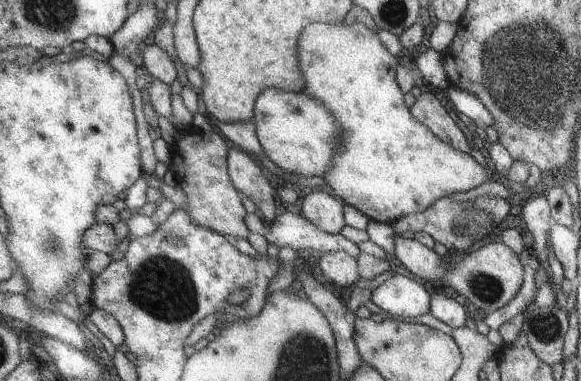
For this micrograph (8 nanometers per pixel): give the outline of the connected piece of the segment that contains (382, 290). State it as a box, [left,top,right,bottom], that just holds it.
[371,274,432,322]

